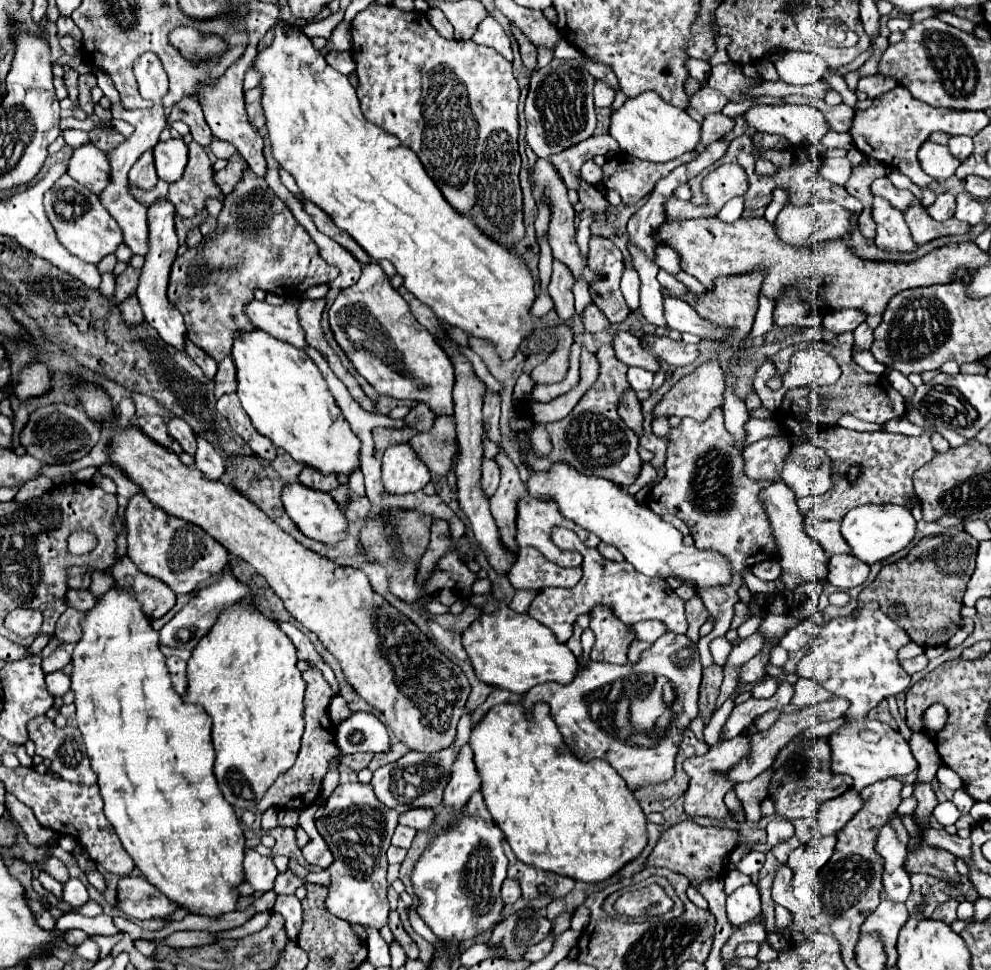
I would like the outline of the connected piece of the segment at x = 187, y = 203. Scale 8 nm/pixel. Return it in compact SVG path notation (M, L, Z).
M199 143L189 145L189 163L185 167L185 173L179 181L169 185L169 199L175 205L177 213L181 217L195 217L199 211L205 209L207 199L223 199L223 191L217 189L213 181L213 167L205 153L205 149Z

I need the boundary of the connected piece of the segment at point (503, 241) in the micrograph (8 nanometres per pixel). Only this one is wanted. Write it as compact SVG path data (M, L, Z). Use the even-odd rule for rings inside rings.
M371 3L367 9L363 9L361 13L355 15L355 19L351 21L351 53L353 59L357 63L357 77L359 77L359 85L357 85L357 97L361 103L361 111L365 115L365 119L373 125L377 125L379 129L383 129L385 133L395 135L405 147L413 149L419 157L419 161L423 163L425 171L429 173L429 177L435 181L435 185L439 187L439 191L443 193L445 201L459 213L459 215L467 215L475 221L475 225L495 243L513 249L523 237L525 237L525 227L523 227L523 193L521 193L521 185L519 185L519 169L521 169L521 157L517 151L517 137L519 137L519 113L517 113L517 103L519 103L519 85L517 79L513 75L513 63L505 61L499 53L495 53L495 49L485 47L485 45L477 45L473 41L463 41L463 39L443 39L437 29L429 23L427 15L421 11L399 11L393 5L381 5L381 3Z

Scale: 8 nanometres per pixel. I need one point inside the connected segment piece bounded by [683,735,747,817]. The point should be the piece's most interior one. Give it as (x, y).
(707, 788)

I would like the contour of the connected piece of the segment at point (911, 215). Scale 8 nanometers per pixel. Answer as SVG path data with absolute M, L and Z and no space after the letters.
M913 197L911 205L907 207L907 211L903 211L903 215L911 229L915 243L927 243L927 241L943 237L943 235L959 235L959 233L967 233L971 229L971 225L957 221L953 217L949 221L931 219L927 209L921 205L919 197Z

